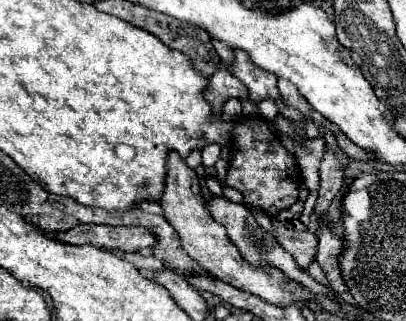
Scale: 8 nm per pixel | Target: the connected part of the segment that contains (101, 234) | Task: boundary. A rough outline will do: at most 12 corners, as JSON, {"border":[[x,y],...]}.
{"border":[[76,225],[54,233],[68,245],[110,251],[154,247],[144,227]]}

